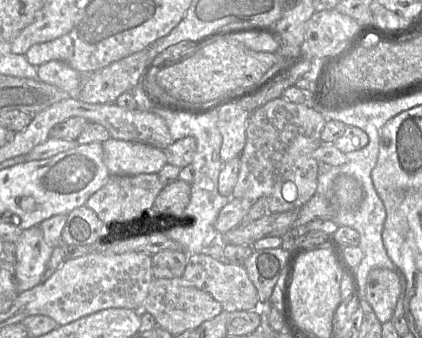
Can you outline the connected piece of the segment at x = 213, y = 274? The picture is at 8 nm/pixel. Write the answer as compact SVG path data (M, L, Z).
M206 254L189 255L181 279L187 284L209 293L227 313L254 310L259 306L257 290L243 265L221 262Z

